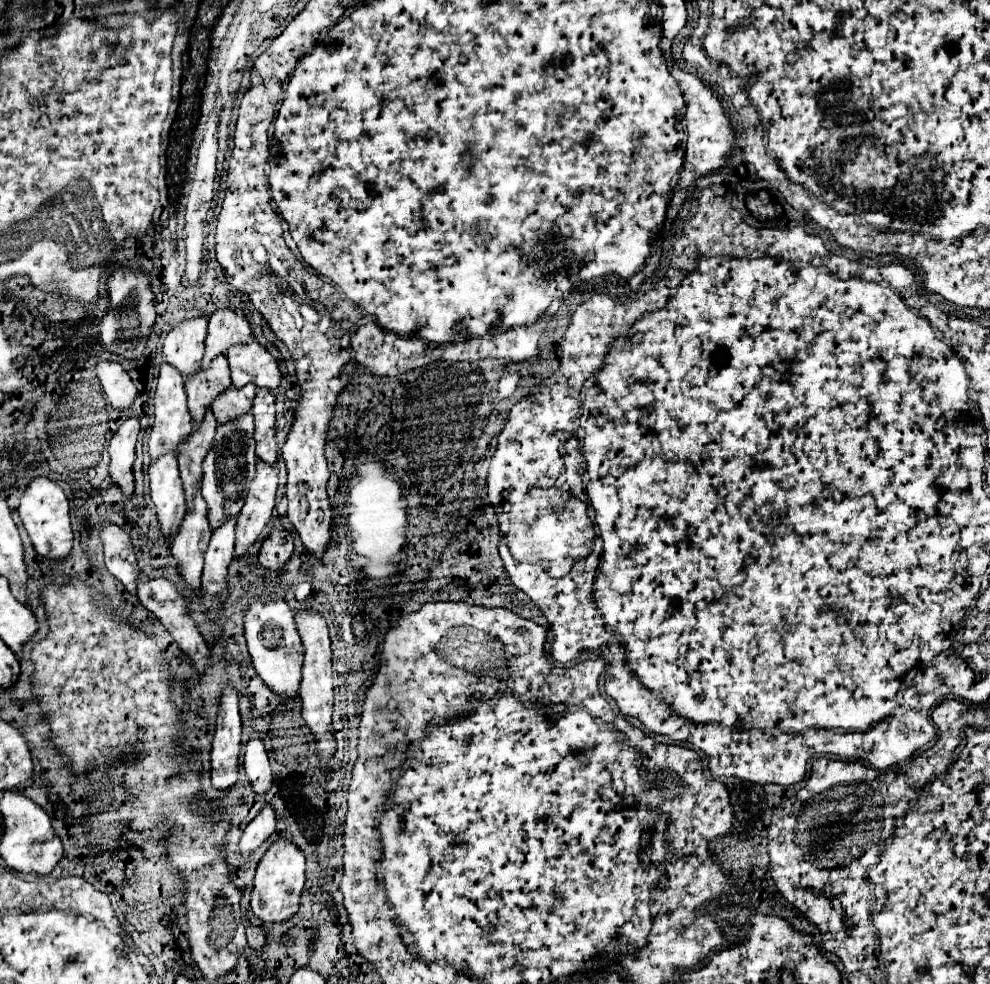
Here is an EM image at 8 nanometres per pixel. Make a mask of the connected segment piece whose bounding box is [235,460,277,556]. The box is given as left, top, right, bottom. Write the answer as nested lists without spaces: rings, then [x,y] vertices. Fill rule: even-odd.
[[[263,460],[257,462],[257,474],[245,496],[245,504],[237,516],[237,540],[235,556],[247,552],[247,548],[259,538],[265,524],[271,518],[277,496],[277,470]]]

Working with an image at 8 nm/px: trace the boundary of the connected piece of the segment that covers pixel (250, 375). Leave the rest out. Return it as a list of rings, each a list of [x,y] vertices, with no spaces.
[[[253,340],[251,344],[233,344],[227,352],[227,360],[235,386],[245,386],[247,382],[265,386],[269,390],[275,390],[279,386],[279,364],[271,356],[271,352],[257,340]]]

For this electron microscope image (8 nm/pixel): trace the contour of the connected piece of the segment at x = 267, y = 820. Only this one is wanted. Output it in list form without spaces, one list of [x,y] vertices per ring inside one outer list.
[[[267,804],[259,814],[257,818],[253,818],[243,836],[241,836],[241,842],[239,842],[239,848],[243,854],[251,854],[253,850],[257,850],[271,834],[275,832],[275,810],[271,808],[271,804]]]

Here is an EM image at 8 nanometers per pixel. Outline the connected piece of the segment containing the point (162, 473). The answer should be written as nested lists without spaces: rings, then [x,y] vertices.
[[[159,456],[159,460],[151,462],[147,474],[161,532],[165,538],[171,538],[185,516],[185,494],[179,480],[175,456]]]

